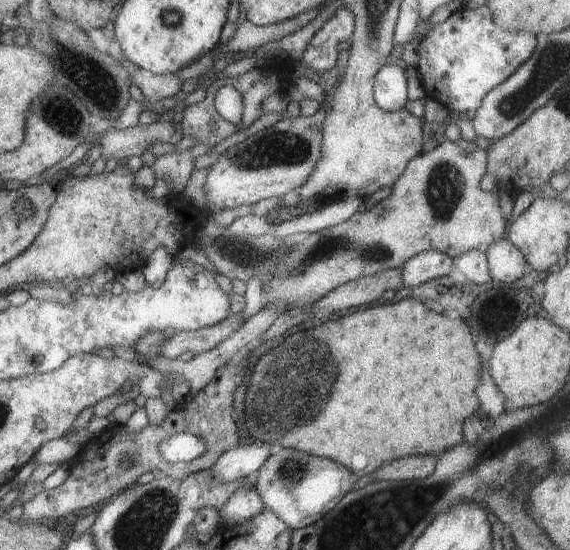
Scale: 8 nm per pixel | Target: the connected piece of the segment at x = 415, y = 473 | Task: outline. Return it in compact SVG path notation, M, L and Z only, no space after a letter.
M413 455L390 461L373 472L373 480L412 480L427 477L436 464L435 455Z

